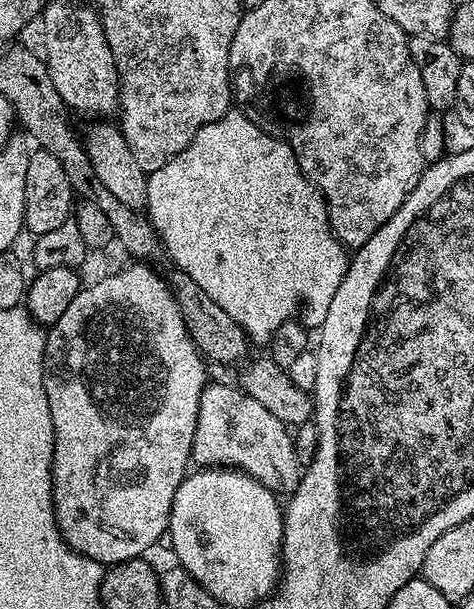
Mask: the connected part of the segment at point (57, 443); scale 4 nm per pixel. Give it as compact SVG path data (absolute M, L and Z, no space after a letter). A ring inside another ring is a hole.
M129 265L133 266L127 267L126 270L117 270L109 277L101 277L80 289L71 304L67 305L63 316L48 327L45 335L43 388L47 392L47 404L51 408L53 425L53 511L57 517L57 526L61 529L61 537L69 548L76 554L82 554L102 564L116 564L148 555L148 550L160 538L166 537L175 492L191 470L192 442L195 440L197 418L200 416L200 396L207 385L206 363L187 332L185 321L179 312L179 304L173 299L173 291L168 281L162 275L160 278L153 271L156 269L148 265Z

